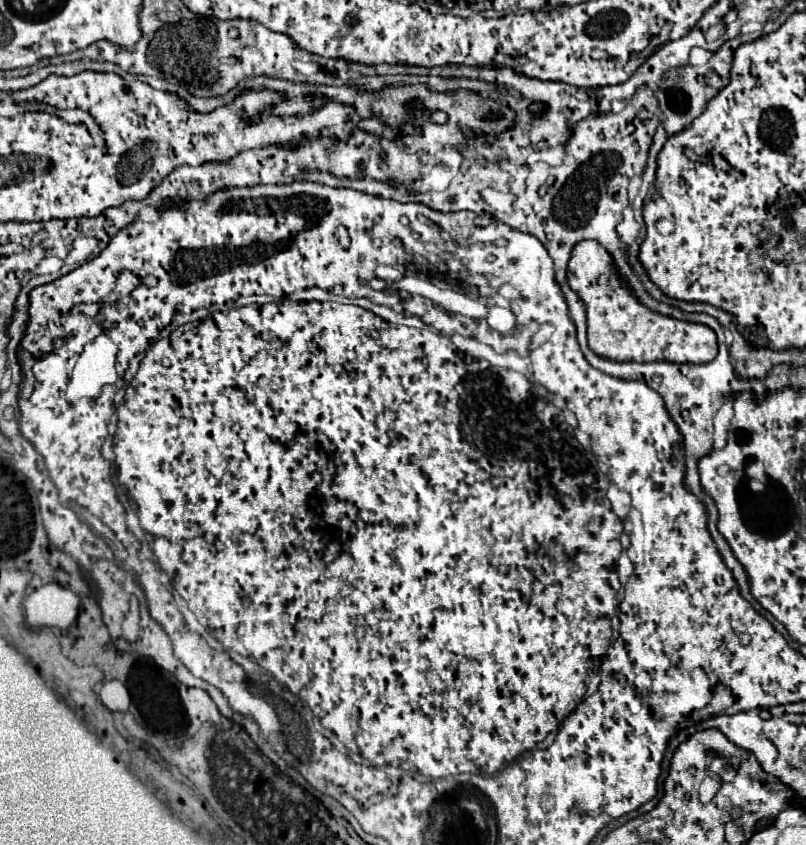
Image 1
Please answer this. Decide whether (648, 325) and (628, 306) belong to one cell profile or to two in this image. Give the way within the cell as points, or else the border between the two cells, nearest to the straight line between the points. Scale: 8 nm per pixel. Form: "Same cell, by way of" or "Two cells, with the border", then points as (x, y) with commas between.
Same cell, by way of (644, 317)

